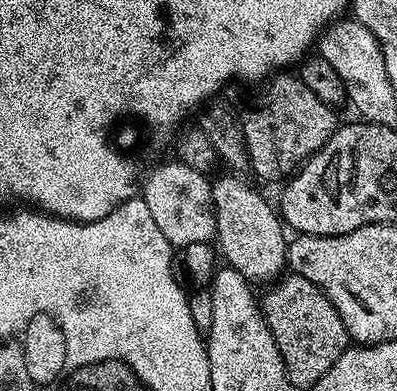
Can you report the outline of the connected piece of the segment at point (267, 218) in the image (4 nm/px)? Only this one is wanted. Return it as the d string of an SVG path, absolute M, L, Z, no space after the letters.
M238 175L226 176L215 180L212 185L217 252L229 268L240 271L247 281L273 282L287 268L288 233L279 210L273 204L270 206L248 182L242 181L246 179Z

